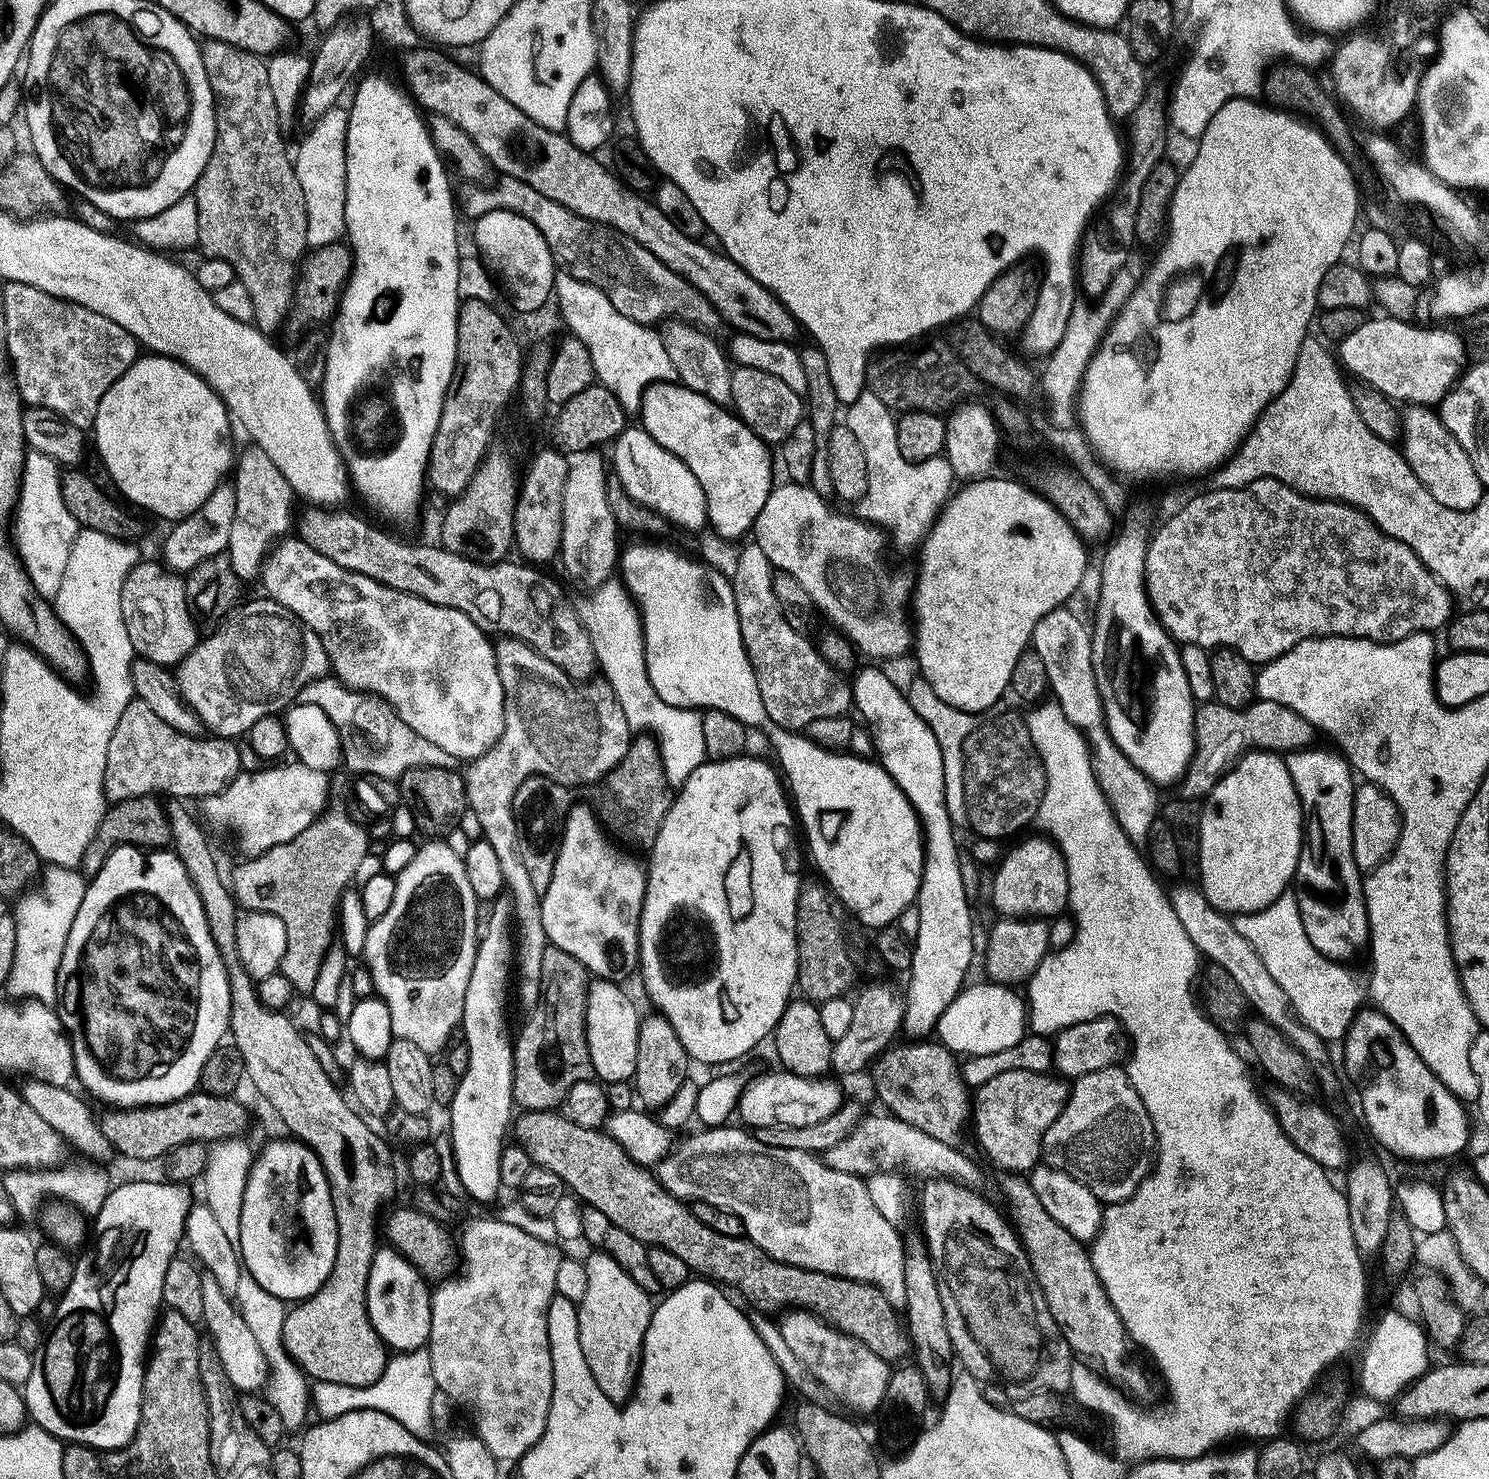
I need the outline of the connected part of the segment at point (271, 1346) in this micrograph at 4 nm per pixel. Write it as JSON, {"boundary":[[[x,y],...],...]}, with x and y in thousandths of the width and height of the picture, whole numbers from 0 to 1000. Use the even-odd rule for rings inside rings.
{"boundary":[[[164,859],[162,861],[161,874],[158,877],[161,886],[163,888],[165,895],[171,901],[176,914],[180,921],[181,932],[180,935],[180,946],[195,970],[201,969],[207,962],[207,956],[210,955],[210,943],[208,934],[204,928],[197,921],[193,913],[191,913],[191,899],[191,891],[193,886],[190,880],[188,880],[180,873],[177,872],[170,863]],[[208,938],[208,938],[207,938]],[[181,941],[181,942],[181,942]],[[207,960],[207,961],[206,961]]]}

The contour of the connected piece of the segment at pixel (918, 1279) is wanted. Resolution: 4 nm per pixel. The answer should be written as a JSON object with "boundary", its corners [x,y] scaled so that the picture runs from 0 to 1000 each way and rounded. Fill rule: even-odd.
{"boundary":[[[611,840],[609,842],[608,856],[608,897],[614,909],[614,917],[616,917],[615,919],[617,920],[617,924],[622,929],[622,934],[627,945],[634,945],[639,941],[641,935],[641,928],[637,926],[637,922],[640,922],[641,915],[638,899],[635,897],[635,883],[633,882],[632,873],[630,871],[629,855],[621,840]]]}

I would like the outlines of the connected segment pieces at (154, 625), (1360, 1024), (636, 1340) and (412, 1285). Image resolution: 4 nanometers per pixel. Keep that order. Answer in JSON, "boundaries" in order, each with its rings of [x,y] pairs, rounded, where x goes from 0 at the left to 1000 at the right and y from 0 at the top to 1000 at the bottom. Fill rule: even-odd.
{"boundaries":[[[[95,380],[87,387],[82,400],[82,418],[87,431],[95,433],[135,432],[136,427],[126,408],[126,396],[119,387],[107,380]]],[[[916,683],[911,686],[908,690],[908,695],[905,698],[904,703],[902,704],[903,708],[903,719],[905,721],[905,728],[911,732],[911,736],[913,738],[913,746],[916,748],[916,757],[919,759],[919,763],[921,765],[921,768],[929,776],[933,776],[938,782],[944,782],[946,784],[972,784],[974,782],[981,782],[986,776],[986,770],[989,768],[989,763],[986,761],[986,752],[984,747],[977,741],[975,738],[966,730],[960,723],[960,721],[958,721],[958,718],[955,718],[955,715],[950,710],[950,707],[947,707],[947,705],[939,696],[939,694],[936,694],[936,691],[934,691],[934,688],[931,688],[929,685],[926,683]]],[[[402,845],[397,847],[398,849],[394,852],[394,864],[396,864],[396,870],[394,872],[394,878],[388,882],[388,897],[390,897],[390,907],[391,915],[394,915],[394,924],[396,924],[396,929],[399,929],[399,934],[404,939],[404,943],[410,945],[410,948],[418,950],[424,946],[430,935],[430,924],[433,921],[433,908],[434,902],[437,899],[438,888],[439,886],[439,877],[412,851]]],[[[259,842],[253,846],[246,870],[246,884],[251,899],[264,915],[281,914],[288,911],[291,883],[291,873],[287,867],[285,861],[265,844]]]]}

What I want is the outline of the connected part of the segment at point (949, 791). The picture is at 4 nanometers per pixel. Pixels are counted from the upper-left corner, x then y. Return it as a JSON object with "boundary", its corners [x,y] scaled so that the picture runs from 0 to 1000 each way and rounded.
{"boundary":[[[620,458],[615,460],[608,471],[614,480],[615,480],[615,482],[625,491],[629,498],[629,500],[630,500],[630,503],[631,503],[631,506],[633,506],[637,550],[638,550],[639,556],[641,557],[641,561],[645,563],[648,562],[651,559],[651,553],[649,546],[649,535],[647,535],[647,506],[651,496],[654,496],[658,492],[657,485],[645,481],[638,477],[638,476],[633,475],[630,471],[627,465]]]}

